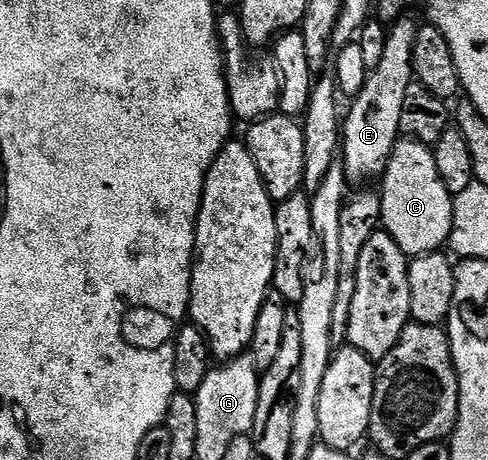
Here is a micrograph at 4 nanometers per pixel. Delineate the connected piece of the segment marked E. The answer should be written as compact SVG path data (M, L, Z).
M400 18L388 28L386 50L382 53L382 63L371 69L362 90L351 101L352 109L347 109L342 120L342 163L344 172L353 185L360 186L363 180L383 177L388 159L392 157L402 133L402 101L406 90L414 83L412 63L418 24Z

